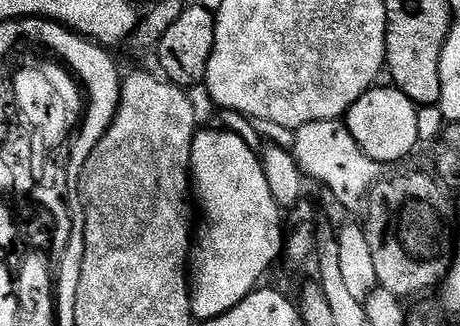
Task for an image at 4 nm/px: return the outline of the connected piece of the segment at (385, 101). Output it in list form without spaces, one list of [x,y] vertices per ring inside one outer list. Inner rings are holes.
[[[375,86],[356,101],[344,117],[344,123],[360,150],[368,158],[383,166],[402,160],[418,144],[419,105],[410,101],[400,89],[387,86]]]

